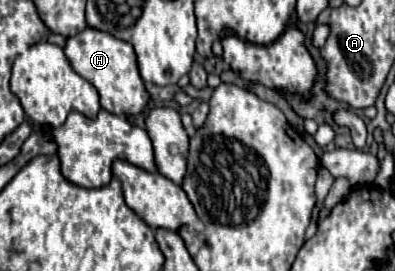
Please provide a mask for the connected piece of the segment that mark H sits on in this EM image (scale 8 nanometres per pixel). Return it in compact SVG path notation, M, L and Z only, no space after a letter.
M87 27L79 35L67 39L65 55L71 61L73 69L83 79L87 79L89 83L93 83L97 87L97 91L101 95L101 107L105 111L115 113L115 115L139 115L145 111L151 97L149 97L145 83L141 81L133 45L129 45L127 41L121 41L109 33Z

